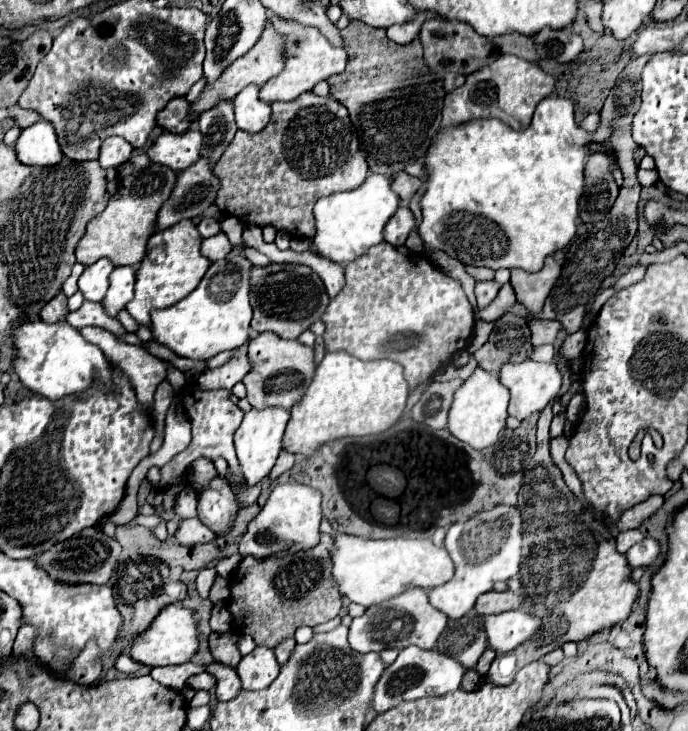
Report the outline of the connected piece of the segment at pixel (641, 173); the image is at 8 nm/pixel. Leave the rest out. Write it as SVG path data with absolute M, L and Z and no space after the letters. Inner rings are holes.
M639 168L637 171L637 179L638 182L640 182L640 186L652 186L652 184L656 184L656 180L658 180L658 172L656 169L644 170Z

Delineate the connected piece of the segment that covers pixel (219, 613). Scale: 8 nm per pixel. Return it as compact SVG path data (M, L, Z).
M214 606L212 608L212 616L210 616L210 626L214 632L228 632L232 630L230 626L232 618L230 618L230 612L226 612L224 606Z

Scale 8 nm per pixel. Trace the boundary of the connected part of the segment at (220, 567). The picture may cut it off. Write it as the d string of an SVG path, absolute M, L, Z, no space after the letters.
M232 554L232 556L222 558L222 560L216 564L216 572L218 572L218 574L222 574L224 578L228 578L228 576L236 570L236 566L240 564L240 560L242 560L242 556L240 556L240 554Z

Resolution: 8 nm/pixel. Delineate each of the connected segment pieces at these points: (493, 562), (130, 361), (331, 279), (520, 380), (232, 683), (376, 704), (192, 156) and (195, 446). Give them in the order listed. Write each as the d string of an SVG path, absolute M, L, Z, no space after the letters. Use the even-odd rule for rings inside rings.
M494 506L482 510L476 516L456 522L448 528L444 548L454 560L454 580L428 592L428 600L434 608L442 610L448 618L462 618L474 608L480 594L488 592L494 582L510 580L518 574L522 562L522 516L516 506Z
M88 326L88 328L82 328L80 332L88 342L100 346L104 356L112 358L122 368L122 372L130 376L138 402L142 404L142 408L152 410L154 390L166 378L168 364L148 354L142 346L130 346L120 342L116 336L112 336L112 332L104 328Z
M302 252L302 254L296 254L294 256L294 262L298 264L306 264L310 266L314 272L318 272L318 276L322 278L324 286L326 286L326 292L330 298L334 298L340 288L344 286L344 268L340 264L330 264L328 260L322 260L320 256L312 254L312 252Z
M526 358L524 362L518 362L518 364L502 364L500 382L510 390L508 414L518 420L524 420L532 412L540 412L558 394L562 386L562 376L554 362L534 362Z
M210 662L206 666L206 672L210 672L216 678L216 698L220 702L228 702L228 700L236 698L238 692L242 690L240 678L238 678L238 674L236 674L234 668L230 668L226 664Z
M408 646L398 654L396 662L386 666L386 670L382 672L382 676L374 688L374 698L370 702L370 708L376 714L384 714L386 710L398 706L400 702L406 702L406 700L418 700L424 696L440 696L440 694L458 690L464 672L466 672L466 668L450 656L438 654L436 650L420 650L416 646Z
M190 128L184 134L162 132L154 140L154 144L146 150L146 154L150 162L180 172L200 158L200 148L202 148L202 134L198 132L198 128Z
M190 386L184 394L182 394L182 404L188 412L188 418L190 418L190 424L192 424L192 442L190 446L180 452L178 456L174 456L166 466L164 466L164 472L162 472L162 480L158 484L158 488L164 488L168 486L176 476L182 476L188 466L198 460L198 458L218 458L218 456L224 456L228 460L228 466L230 466L230 472L234 478L242 478L240 476L240 468L238 468L238 460L236 460L236 452L234 452L234 444L232 444L232 436L234 436L234 430L240 426L242 418L244 418L244 412L240 412L240 408L230 400L230 392L228 390L216 390L216 392L198 392L196 386Z

